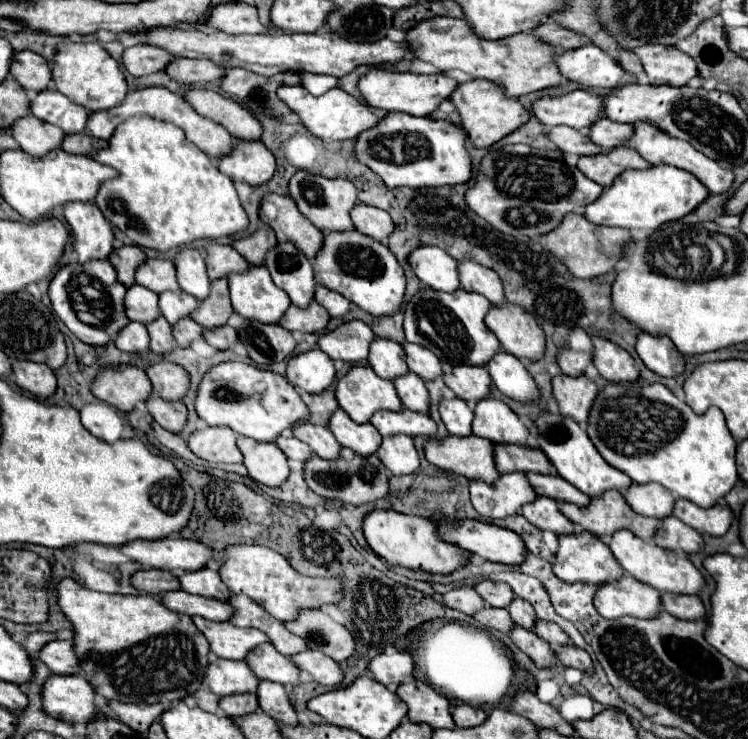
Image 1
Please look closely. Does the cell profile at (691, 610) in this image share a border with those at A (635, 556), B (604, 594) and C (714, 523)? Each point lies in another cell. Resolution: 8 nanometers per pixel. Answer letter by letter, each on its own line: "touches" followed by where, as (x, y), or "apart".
A: touches (680, 593)
B: touches (661, 601)
C: apart

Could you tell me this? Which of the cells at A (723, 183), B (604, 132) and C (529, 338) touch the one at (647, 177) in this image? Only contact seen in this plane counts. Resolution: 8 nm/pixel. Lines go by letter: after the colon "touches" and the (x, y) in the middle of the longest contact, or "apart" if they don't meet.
A: touches (685, 170)
B: apart
C: apart

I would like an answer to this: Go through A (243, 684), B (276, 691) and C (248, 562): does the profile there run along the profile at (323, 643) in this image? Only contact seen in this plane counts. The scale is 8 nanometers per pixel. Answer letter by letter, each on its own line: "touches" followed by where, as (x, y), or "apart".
A: apart
B: apart
C: touches (299, 611)

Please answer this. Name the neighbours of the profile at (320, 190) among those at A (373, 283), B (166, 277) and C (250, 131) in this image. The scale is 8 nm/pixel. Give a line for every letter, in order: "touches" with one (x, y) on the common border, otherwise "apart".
A: touches (340, 232)
B: apart
C: apart

